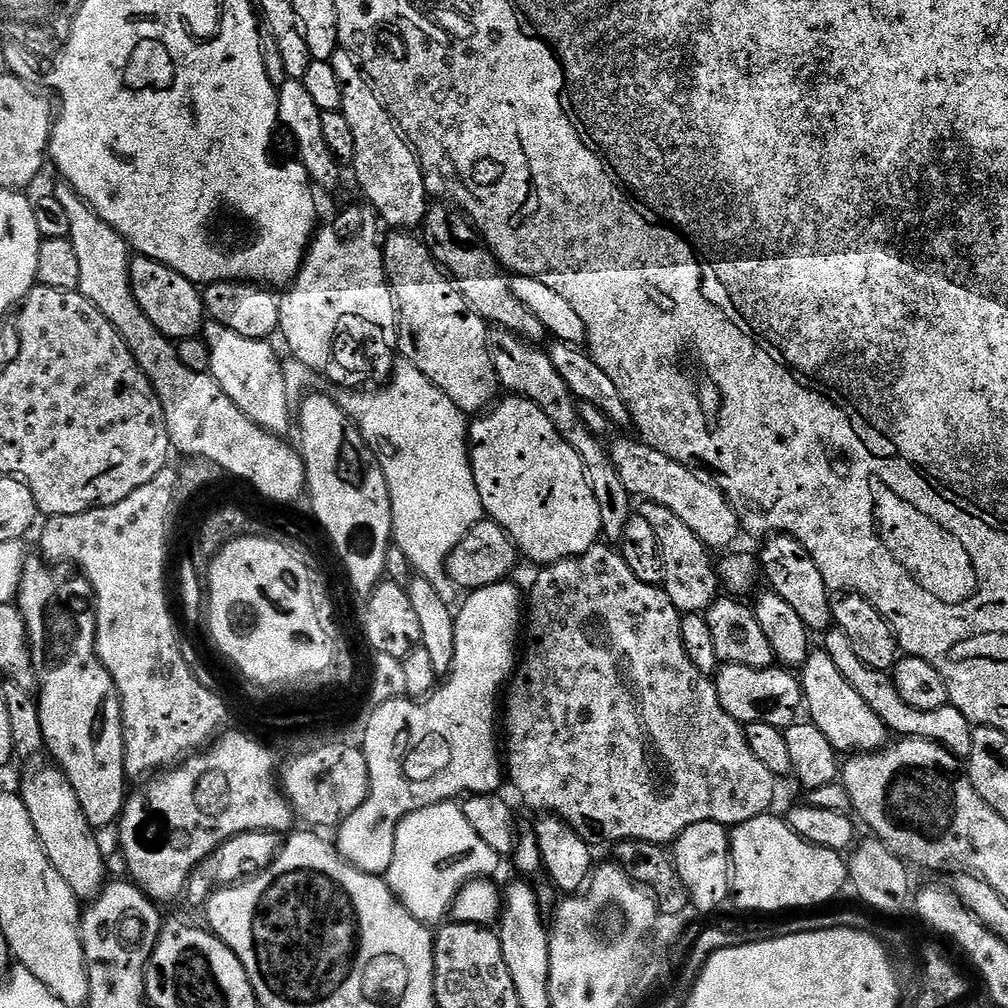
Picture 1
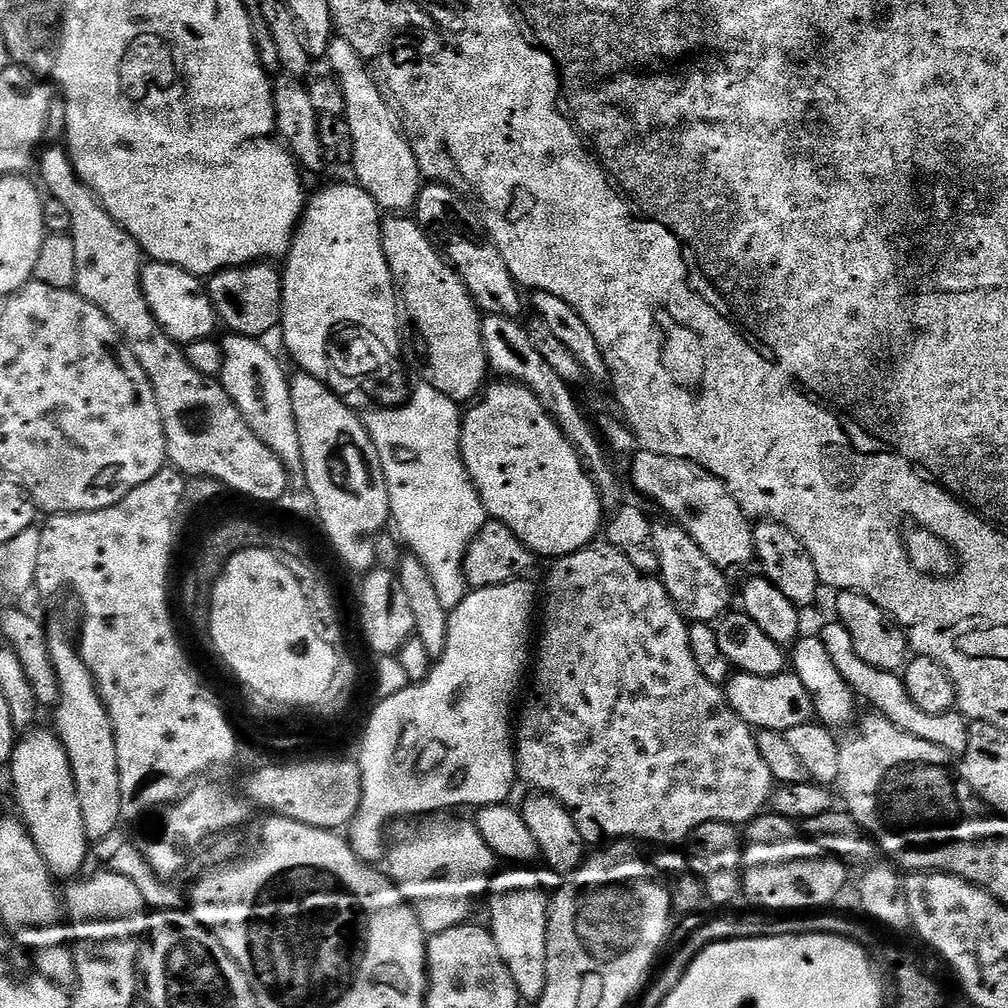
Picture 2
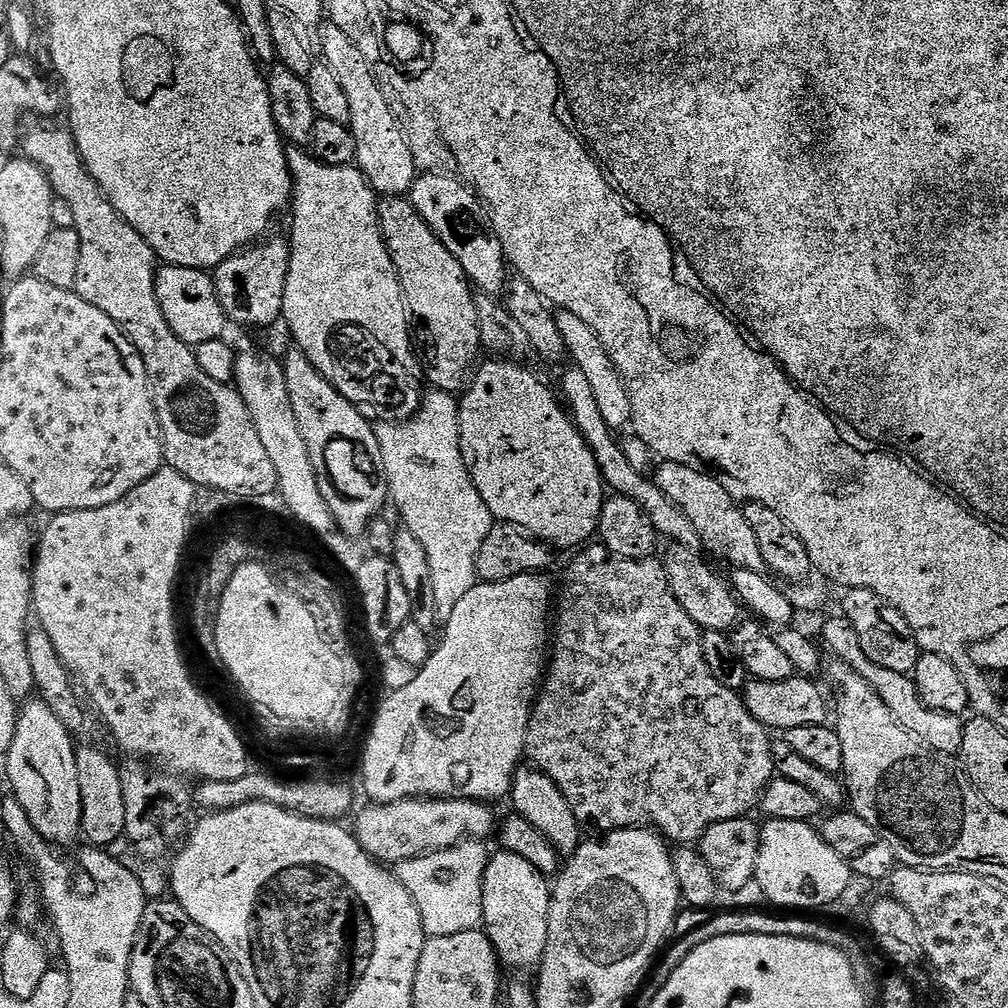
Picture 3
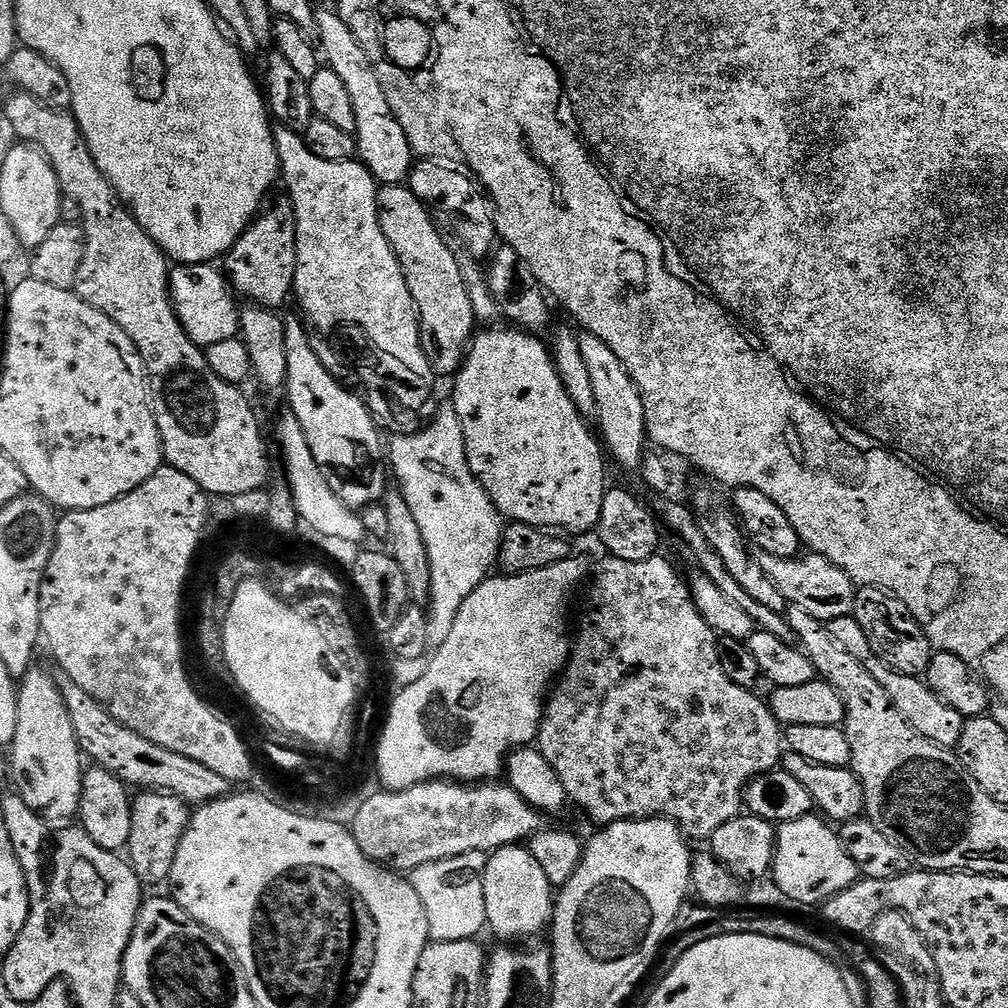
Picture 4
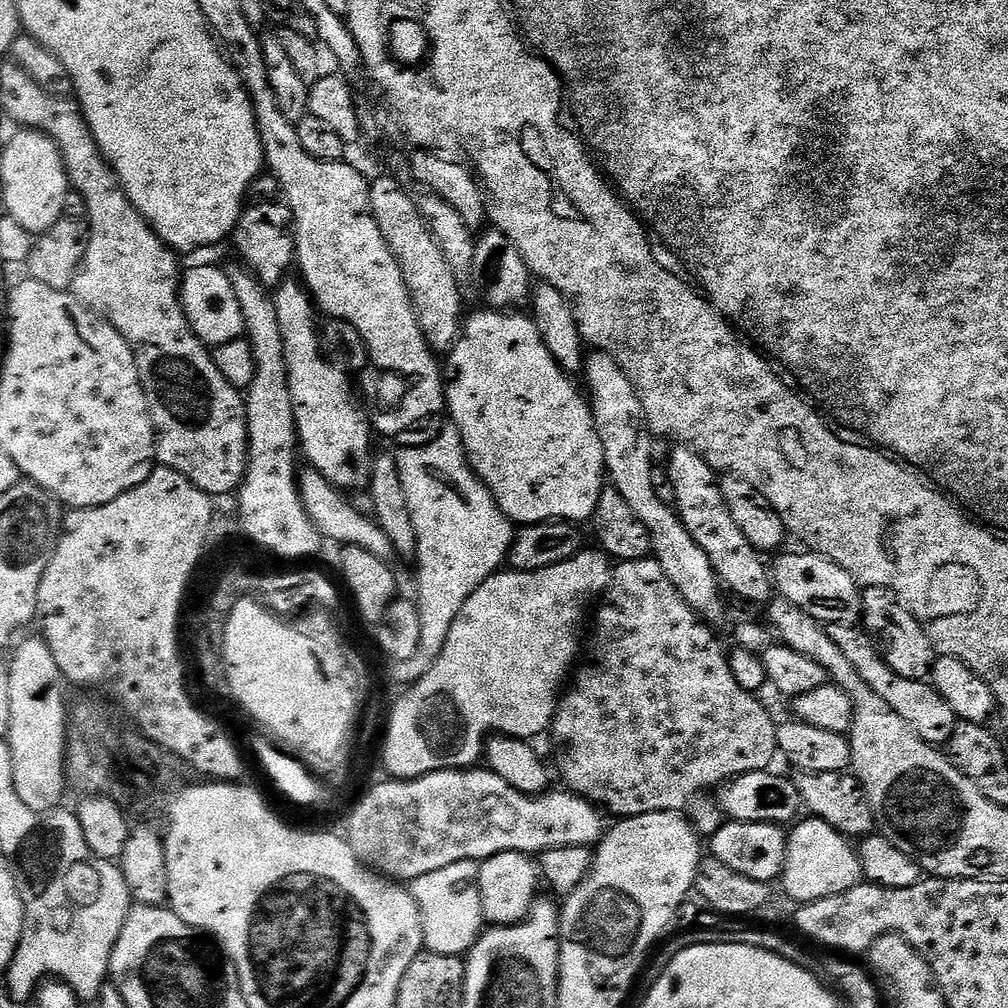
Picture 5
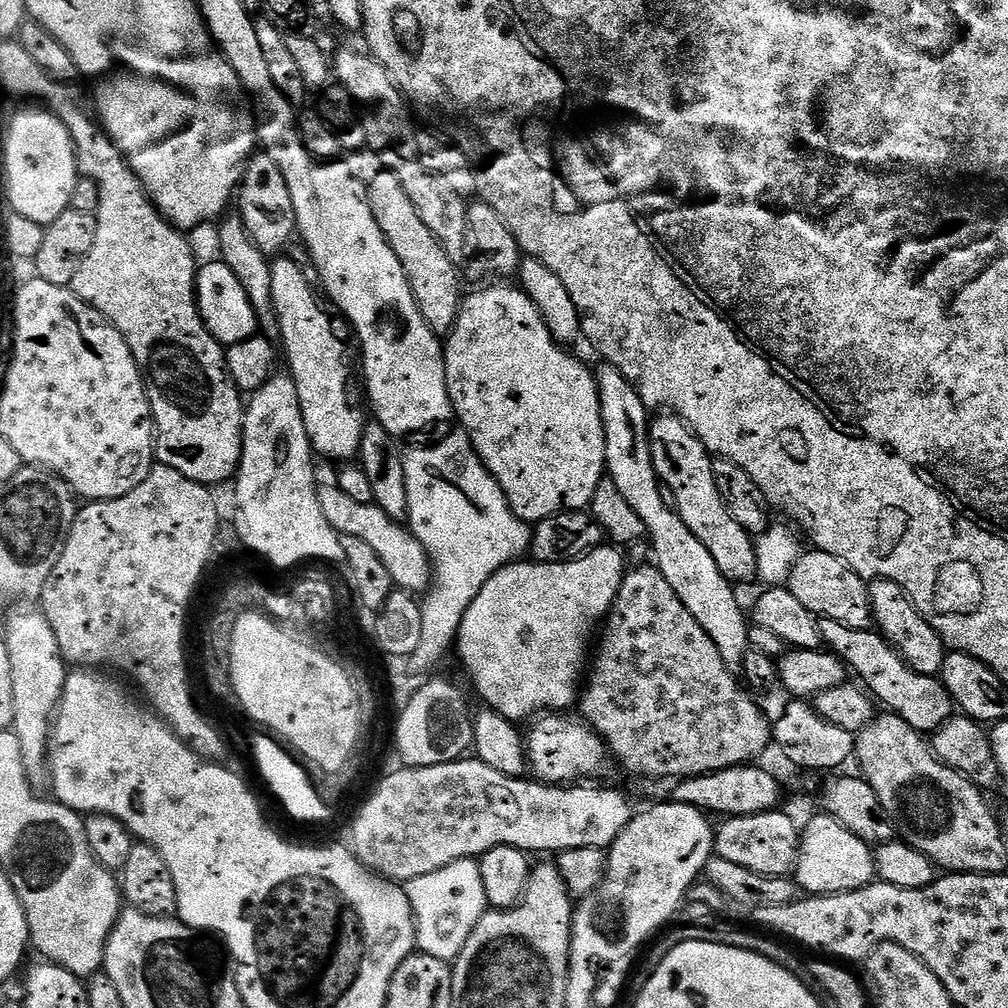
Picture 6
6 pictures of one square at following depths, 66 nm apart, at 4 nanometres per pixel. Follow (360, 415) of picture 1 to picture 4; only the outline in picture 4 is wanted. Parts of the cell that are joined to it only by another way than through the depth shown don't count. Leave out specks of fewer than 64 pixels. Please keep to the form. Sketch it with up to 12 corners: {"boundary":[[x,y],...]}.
{"boundary":[[451,403],[397,435],[390,472],[430,554],[439,645],[497,567],[506,520]]}

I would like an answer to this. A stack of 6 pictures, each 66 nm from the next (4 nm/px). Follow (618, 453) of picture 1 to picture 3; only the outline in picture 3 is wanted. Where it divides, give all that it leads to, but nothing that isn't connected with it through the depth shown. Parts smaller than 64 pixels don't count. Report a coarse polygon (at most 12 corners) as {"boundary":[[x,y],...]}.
{"boundary":[[678,462],[656,485],[694,522],[705,553],[769,571],[743,507],[715,475]]}

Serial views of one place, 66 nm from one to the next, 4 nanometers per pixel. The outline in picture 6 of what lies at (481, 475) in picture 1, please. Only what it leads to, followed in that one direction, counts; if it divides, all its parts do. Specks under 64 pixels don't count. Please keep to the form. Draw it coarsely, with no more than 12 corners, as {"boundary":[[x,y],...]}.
{"boundary":[[519,287],[463,297],[455,419],[519,520],[606,476],[593,369]]}

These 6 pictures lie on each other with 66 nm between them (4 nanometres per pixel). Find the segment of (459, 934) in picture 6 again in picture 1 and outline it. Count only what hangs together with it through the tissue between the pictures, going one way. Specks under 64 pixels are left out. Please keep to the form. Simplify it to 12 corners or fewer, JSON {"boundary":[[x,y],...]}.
{"boundary":[[461,805],[414,810],[396,827],[388,889],[436,926],[502,857]]}

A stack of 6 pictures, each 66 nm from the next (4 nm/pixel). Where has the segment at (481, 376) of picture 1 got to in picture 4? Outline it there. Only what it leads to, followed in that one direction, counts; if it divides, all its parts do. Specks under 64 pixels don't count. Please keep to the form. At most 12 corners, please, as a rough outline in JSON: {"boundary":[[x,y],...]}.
{"boundary":[[407,183],[380,229],[402,266],[428,367],[455,377],[478,328],[457,253]]}

